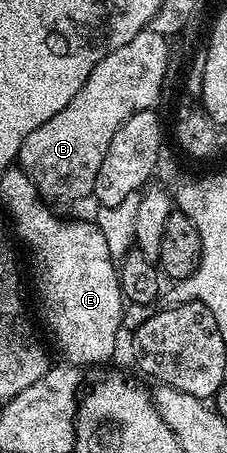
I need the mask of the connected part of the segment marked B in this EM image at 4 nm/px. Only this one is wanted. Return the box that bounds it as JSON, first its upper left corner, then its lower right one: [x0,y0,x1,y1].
[16,29,169,200]

